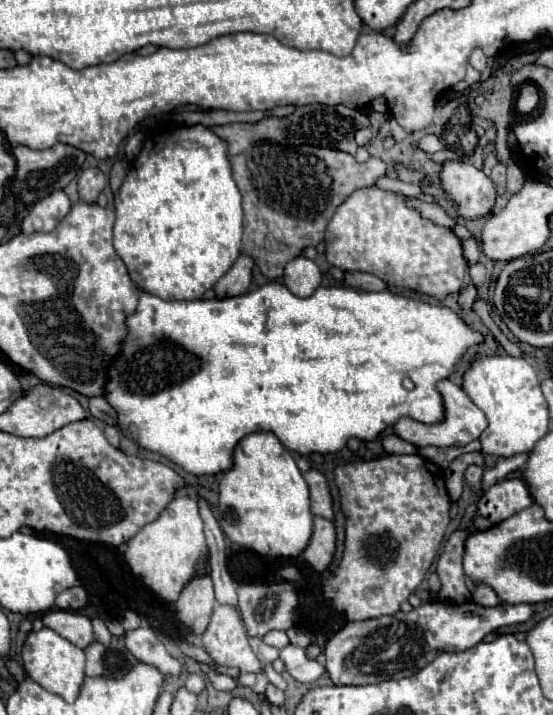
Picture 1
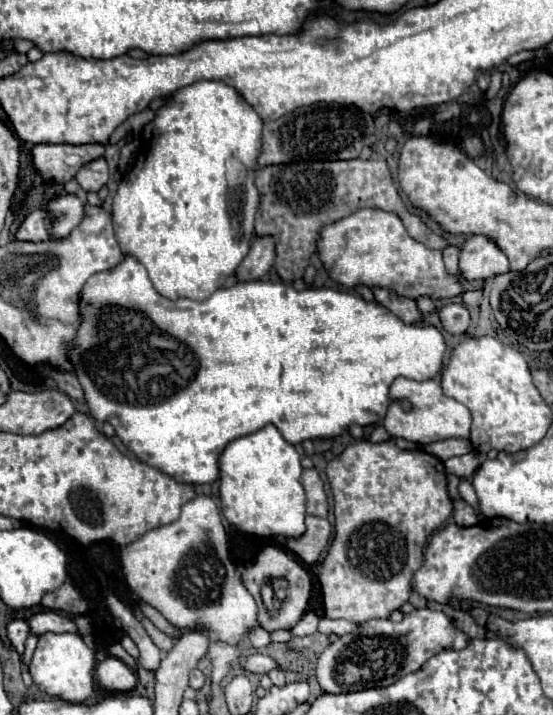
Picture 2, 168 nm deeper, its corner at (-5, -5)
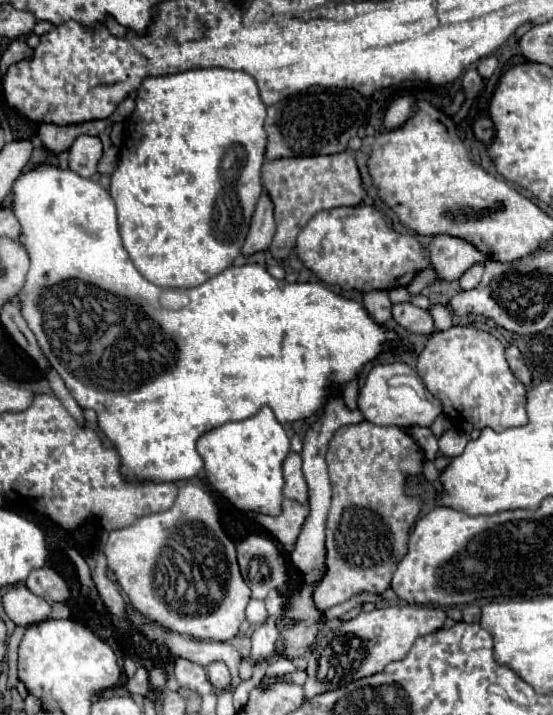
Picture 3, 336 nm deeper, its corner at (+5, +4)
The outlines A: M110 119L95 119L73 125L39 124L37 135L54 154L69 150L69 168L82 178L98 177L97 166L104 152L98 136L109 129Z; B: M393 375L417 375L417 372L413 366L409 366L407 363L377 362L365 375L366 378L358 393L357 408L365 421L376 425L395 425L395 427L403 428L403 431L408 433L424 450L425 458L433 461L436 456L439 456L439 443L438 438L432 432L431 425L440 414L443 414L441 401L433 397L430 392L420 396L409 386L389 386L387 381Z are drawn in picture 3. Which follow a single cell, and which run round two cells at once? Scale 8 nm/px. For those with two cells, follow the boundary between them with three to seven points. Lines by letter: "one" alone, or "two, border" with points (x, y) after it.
A: two, border (97, 136), (90, 133), (81, 133), (71, 143), (68, 147), (69, 149)
B: two, border (402, 427), (409, 424), (430, 427)

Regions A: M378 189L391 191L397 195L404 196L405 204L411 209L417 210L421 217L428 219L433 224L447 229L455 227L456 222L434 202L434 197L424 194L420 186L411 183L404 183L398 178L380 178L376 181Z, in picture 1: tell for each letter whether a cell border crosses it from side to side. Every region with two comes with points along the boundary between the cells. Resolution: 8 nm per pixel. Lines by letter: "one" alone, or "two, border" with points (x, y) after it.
A: two, border (404, 196), (415, 196), (434, 203)

